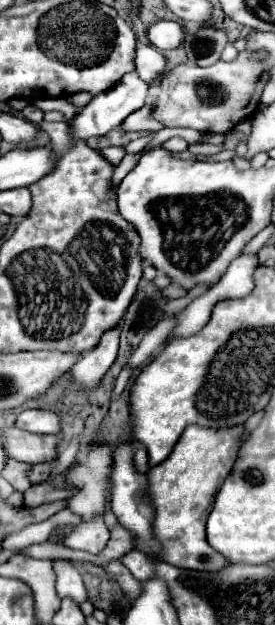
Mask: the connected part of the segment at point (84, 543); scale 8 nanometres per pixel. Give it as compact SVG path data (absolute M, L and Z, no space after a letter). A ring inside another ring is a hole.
M92 521L76 527L65 539L63 546L71 549L88 551L88 553L100 553L106 547L106 541L110 539L110 533L104 525L104 521Z

